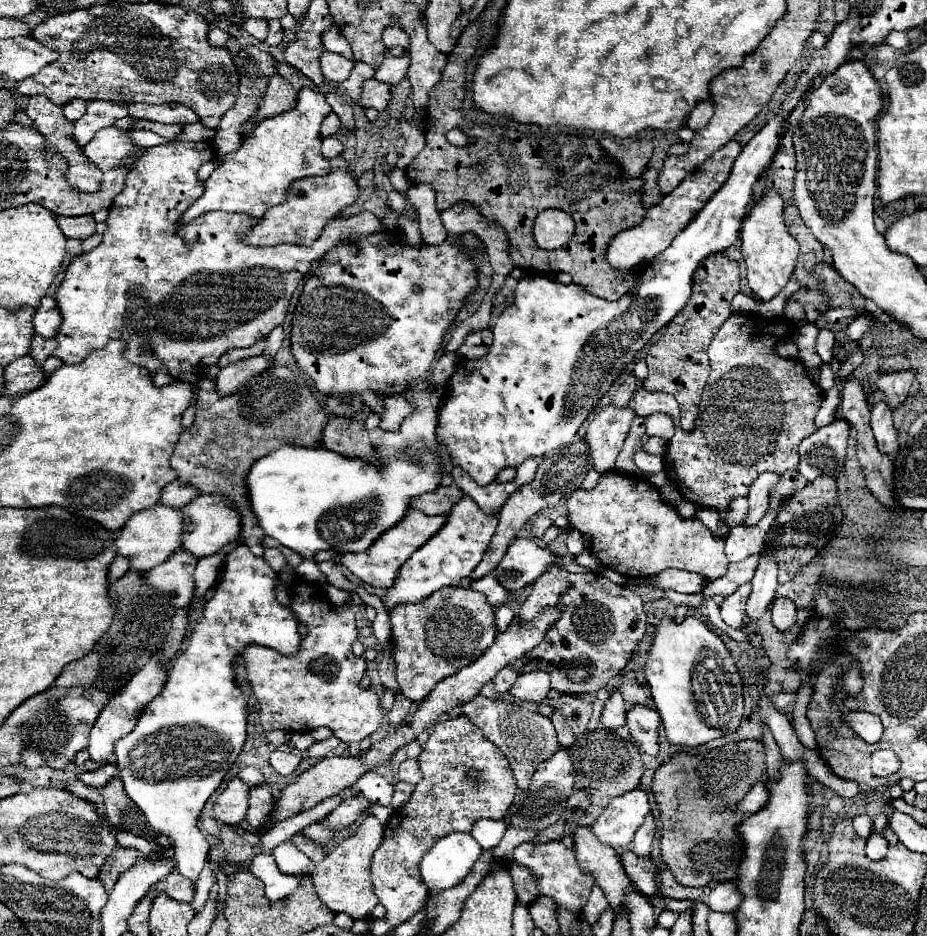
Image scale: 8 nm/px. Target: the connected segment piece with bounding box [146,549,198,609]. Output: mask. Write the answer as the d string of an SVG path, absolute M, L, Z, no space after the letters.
M174 551L162 565L156 565L146 573L146 581L152 587L158 587L162 593L172 595L172 605L176 609L184 609L194 595L194 579L192 573L196 569L198 559L186 551Z

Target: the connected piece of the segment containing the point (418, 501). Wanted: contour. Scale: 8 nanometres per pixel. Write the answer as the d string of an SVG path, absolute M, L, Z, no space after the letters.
M452 483L448 487L440 487L438 491L434 493L426 493L422 497L416 497L414 499L414 509L420 509L428 515L442 515L442 513L450 513L450 509L458 503L458 499L462 497L462 489Z

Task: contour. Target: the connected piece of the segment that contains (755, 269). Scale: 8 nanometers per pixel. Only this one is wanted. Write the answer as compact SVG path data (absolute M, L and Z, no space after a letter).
M770 189L746 213L740 227L740 241L742 241L740 249L746 265L748 285L754 291L754 295L762 301L770 301L784 289L784 285L790 281L790 275L798 259L798 241L788 233L782 213L784 213L784 201L776 189Z

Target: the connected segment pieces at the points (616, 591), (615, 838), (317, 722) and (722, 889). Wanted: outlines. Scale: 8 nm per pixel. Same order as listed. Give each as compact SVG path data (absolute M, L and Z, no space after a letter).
M550 567L538 581L532 583L532 591L524 601L518 617L520 619L534 619L542 609L560 605L562 617L550 627L544 641L534 647L530 653L514 661L514 669L518 673L528 673L532 669L542 669L552 675L552 689L566 693L566 695L580 695L580 693L598 693L606 683L616 677L626 663L630 661L636 645L646 635L646 613L642 607L642 599L634 587L616 585L608 581L602 573L568 573L564 567Z
M632 789L616 797L592 825L594 835L610 843L616 849L630 847L636 829L642 825L644 817L650 813L648 793L644 789Z
M298 581L292 589L294 589L294 597L292 597L290 607L296 613L298 621L308 627L308 635L304 637L300 651L292 657L284 657L284 655L276 653L274 649L266 649L266 647L258 647L258 645L250 645L244 651L248 679L250 679L250 685L254 689L254 695L258 699L258 707L260 707L260 713L258 713L260 725L266 731L284 729L290 733L328 727L334 733L334 737L344 741L348 747L358 745L364 737L368 737L370 733L374 733L380 727L384 711L382 711L380 699L374 689L360 689L360 679L366 671L366 661L352 653L352 643L358 637L356 615L354 615L352 607L348 607L348 605L342 605L340 613L336 613L328 601L310 599L310 597L324 597L324 589L320 589L318 585Z
M734 881L718 883L708 895L708 907L712 911L730 911L732 913L738 909L740 903L742 903L742 893Z

